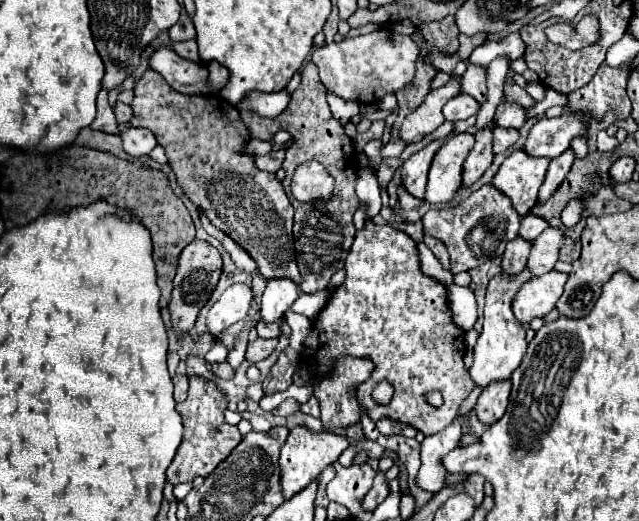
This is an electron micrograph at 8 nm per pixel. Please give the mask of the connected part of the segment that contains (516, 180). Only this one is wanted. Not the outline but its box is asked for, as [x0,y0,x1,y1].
[493,150,549,216]

